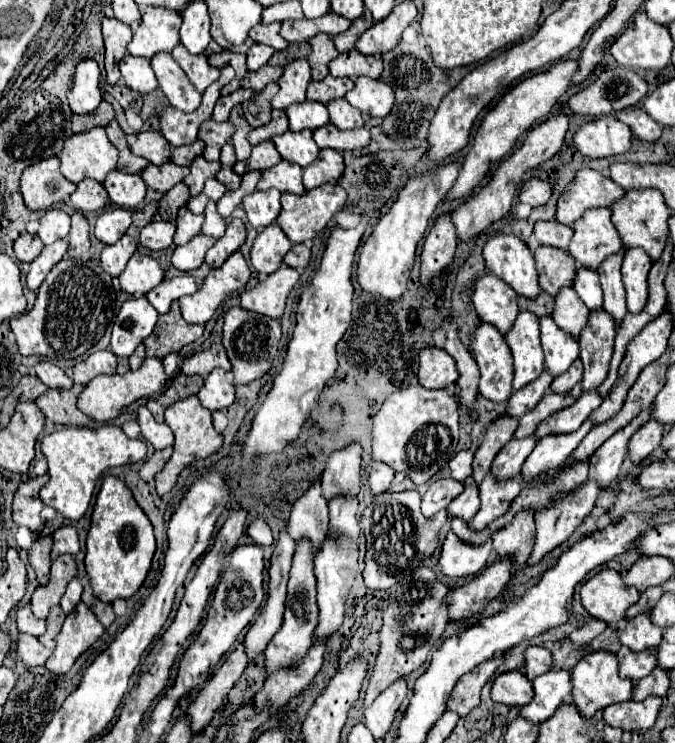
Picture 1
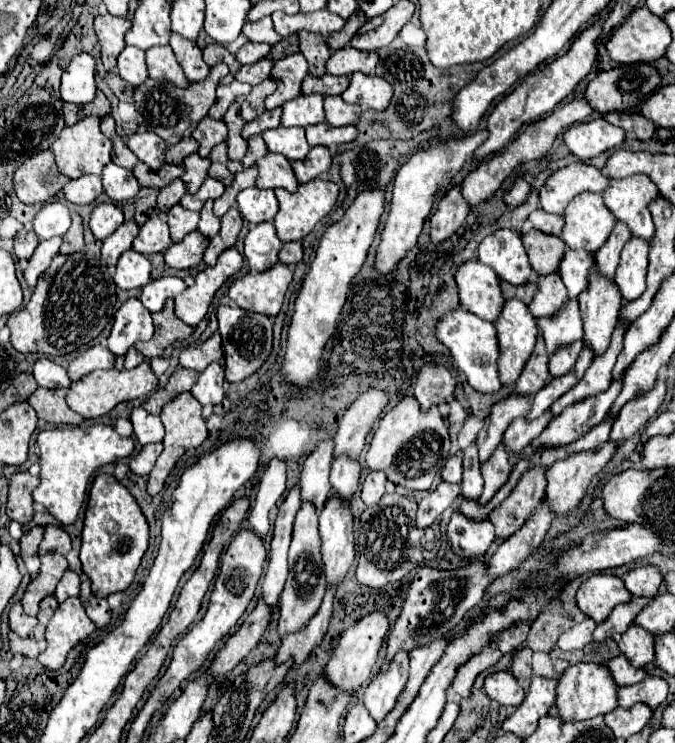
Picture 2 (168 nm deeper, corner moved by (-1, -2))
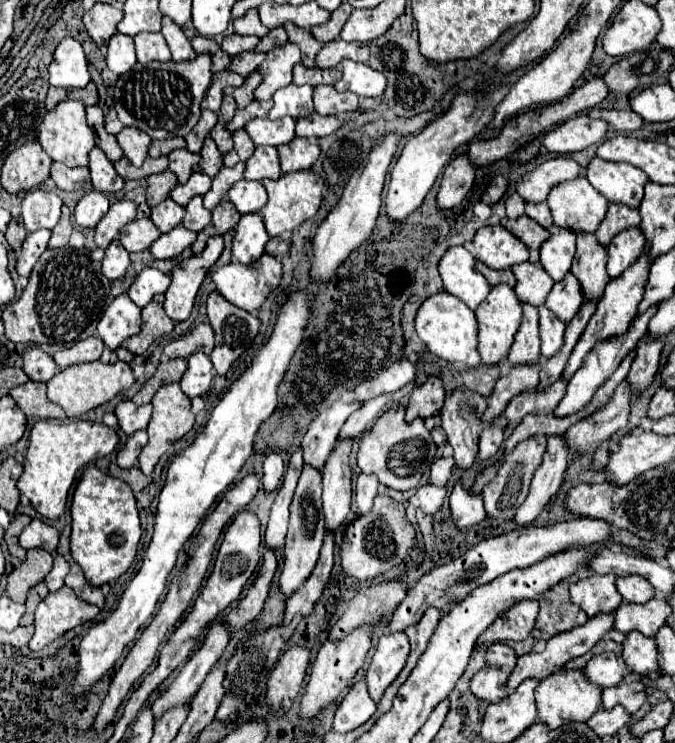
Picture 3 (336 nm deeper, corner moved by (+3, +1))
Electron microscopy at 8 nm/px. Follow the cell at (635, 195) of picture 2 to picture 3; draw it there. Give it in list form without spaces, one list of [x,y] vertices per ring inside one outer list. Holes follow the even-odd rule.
[[[599,157],[587,165],[585,177],[609,203],[621,203],[633,209],[639,209],[643,187],[649,181],[649,177],[639,167],[627,163],[611,163]]]

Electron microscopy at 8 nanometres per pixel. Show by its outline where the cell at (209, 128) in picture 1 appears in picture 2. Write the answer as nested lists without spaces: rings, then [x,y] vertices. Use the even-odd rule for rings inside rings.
[[[203,118],[201,122],[199,122],[199,126],[193,130],[193,138],[199,142],[199,150],[197,150],[197,154],[201,154],[201,158],[207,158],[209,156],[209,152],[211,152],[211,148],[215,146],[215,144],[219,144],[219,142],[223,142],[225,140],[225,134],[227,134],[227,126],[225,126],[225,122],[221,122],[221,120],[213,120],[213,118]]]

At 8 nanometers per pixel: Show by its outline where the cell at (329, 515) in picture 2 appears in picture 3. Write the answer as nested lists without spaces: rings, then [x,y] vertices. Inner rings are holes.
[[[339,443],[323,467],[323,515],[327,531],[337,531],[351,511],[351,443]]]

